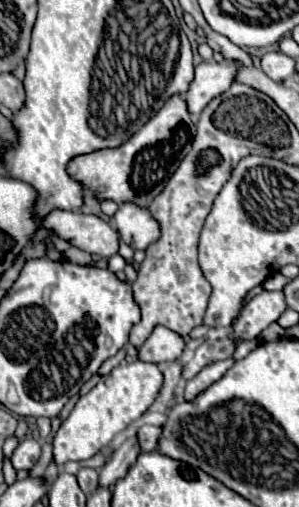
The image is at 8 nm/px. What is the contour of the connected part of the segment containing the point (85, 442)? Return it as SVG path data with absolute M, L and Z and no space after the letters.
M134 361L122 363L108 375L102 375L96 387L78 399L68 419L62 421L54 435L54 461L82 461L96 455L106 447L118 433L122 433L132 421L140 419L144 411L152 405L162 385L162 373L154 363Z

